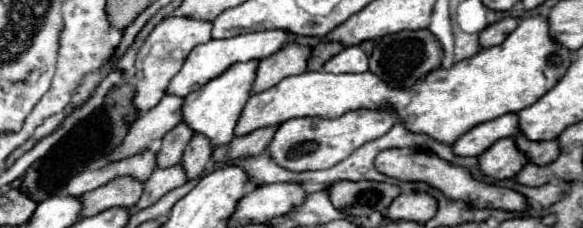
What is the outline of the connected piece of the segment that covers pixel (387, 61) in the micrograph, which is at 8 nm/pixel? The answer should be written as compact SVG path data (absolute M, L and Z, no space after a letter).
M429 29L399 31L393 35L385 35L375 43L375 49L369 57L369 71L381 77L393 89L407 89L417 79L423 79L427 73L439 69L441 59L443 59L443 47Z

